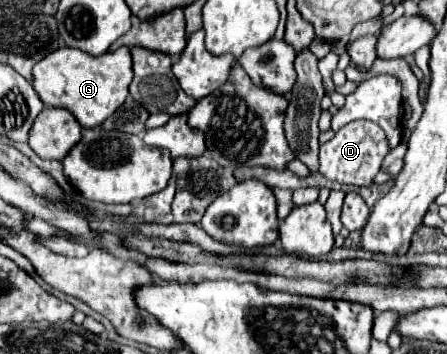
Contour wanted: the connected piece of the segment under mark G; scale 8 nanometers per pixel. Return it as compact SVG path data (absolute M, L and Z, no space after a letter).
M65 46L47 54L47 58L33 66L33 88L39 98L47 106L67 108L83 128L101 126L125 102L131 80L131 52L127 46L99 56Z

